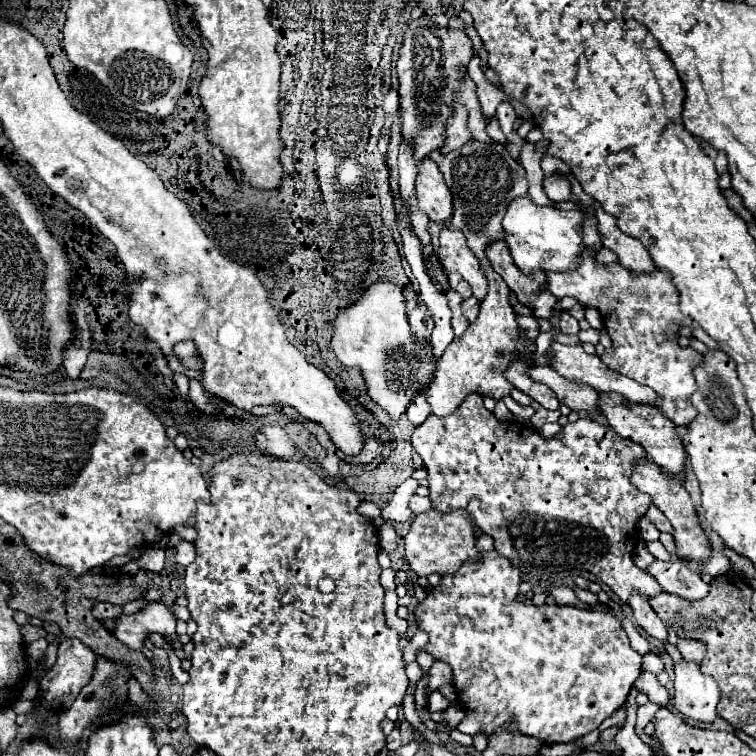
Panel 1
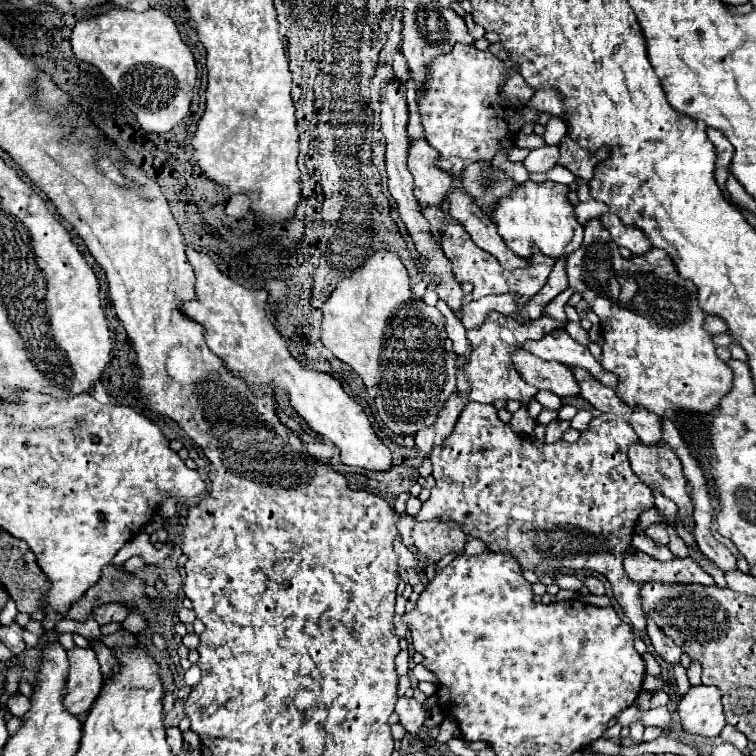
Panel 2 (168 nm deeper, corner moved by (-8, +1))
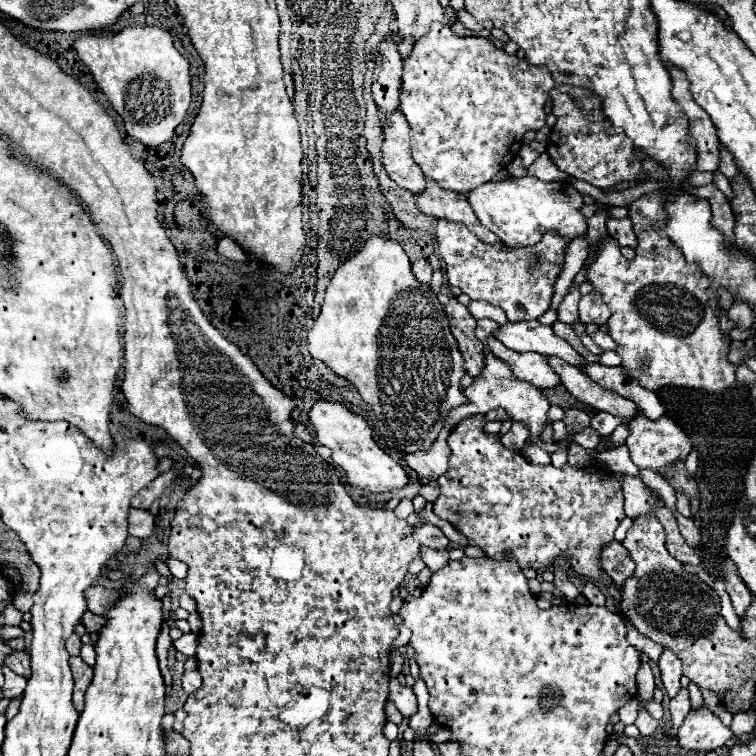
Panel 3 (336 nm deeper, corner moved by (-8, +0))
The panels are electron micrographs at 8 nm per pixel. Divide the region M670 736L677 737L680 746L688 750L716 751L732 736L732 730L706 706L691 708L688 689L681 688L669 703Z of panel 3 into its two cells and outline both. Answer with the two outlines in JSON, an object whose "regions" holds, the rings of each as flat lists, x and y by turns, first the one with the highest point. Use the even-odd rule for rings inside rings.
{"regions":[[[681,688,678,694,670,700,669,703,671,722,670,726,670,736,677,737,678,728,684,722,686,715,690,712,691,701,689,698,688,689]],[[706,706,691,708,682,725,679,726,677,739,680,746,688,750,716,751,730,740,732,730]]]}

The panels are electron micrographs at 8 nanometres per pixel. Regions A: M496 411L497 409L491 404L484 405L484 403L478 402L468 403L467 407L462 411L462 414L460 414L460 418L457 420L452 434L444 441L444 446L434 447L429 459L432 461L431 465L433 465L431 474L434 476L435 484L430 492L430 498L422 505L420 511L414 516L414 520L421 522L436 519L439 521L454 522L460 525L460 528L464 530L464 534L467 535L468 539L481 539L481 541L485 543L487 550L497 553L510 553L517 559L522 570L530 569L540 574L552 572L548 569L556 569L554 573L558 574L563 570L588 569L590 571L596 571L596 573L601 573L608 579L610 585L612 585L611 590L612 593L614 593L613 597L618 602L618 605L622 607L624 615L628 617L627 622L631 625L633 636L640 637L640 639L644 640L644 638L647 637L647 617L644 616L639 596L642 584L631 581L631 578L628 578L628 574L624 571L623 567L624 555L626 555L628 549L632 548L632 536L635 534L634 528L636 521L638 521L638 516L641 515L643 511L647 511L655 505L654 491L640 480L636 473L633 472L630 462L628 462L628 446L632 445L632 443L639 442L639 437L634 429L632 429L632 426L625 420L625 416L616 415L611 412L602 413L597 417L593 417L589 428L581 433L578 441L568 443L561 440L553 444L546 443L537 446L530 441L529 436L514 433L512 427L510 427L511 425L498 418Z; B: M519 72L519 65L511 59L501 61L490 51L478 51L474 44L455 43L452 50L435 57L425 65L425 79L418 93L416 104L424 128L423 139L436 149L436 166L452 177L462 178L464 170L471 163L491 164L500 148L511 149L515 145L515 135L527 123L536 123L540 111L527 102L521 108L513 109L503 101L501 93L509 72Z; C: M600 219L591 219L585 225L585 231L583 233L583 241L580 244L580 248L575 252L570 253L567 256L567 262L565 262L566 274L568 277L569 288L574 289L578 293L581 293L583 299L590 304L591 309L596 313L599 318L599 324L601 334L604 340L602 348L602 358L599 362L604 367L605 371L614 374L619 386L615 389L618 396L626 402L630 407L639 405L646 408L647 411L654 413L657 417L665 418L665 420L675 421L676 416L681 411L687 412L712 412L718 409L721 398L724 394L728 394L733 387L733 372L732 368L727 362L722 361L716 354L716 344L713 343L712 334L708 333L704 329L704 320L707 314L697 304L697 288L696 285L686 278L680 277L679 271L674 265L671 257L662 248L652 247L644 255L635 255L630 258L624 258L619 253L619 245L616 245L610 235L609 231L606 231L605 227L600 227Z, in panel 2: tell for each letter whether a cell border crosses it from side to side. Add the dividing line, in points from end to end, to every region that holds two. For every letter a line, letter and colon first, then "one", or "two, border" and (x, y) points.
A: one
B: one
C: one

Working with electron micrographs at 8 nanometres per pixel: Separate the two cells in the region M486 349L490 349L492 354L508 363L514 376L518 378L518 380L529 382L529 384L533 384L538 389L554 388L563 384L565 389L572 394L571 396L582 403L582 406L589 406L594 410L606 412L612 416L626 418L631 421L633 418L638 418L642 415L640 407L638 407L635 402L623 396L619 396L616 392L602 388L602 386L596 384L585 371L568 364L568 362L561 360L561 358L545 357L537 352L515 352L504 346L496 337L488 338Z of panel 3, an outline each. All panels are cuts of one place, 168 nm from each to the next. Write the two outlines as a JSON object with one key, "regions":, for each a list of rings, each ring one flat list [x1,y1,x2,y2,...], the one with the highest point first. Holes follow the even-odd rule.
{"regions":[[[496,337,488,338,486,349,490,349,492,354,508,363,518,380,529,382,538,389,554,388,561,384,558,374,542,354,515,352,504,346]],[[547,357,547,362,558,374,561,384,572,394,571,396,582,403,582,406,589,406,594,410,631,421,642,415,640,407,635,402,602,388,585,371,557,357]]]}

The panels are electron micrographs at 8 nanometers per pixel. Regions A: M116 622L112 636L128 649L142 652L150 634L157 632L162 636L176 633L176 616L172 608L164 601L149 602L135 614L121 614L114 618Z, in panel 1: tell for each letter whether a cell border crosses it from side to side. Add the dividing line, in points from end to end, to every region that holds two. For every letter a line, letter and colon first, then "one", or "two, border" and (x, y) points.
A: one

